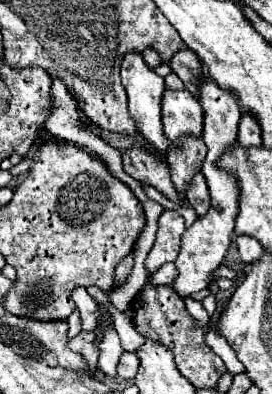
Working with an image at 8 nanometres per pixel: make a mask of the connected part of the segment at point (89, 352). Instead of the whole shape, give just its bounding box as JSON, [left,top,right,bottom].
[67,332,99,376]

